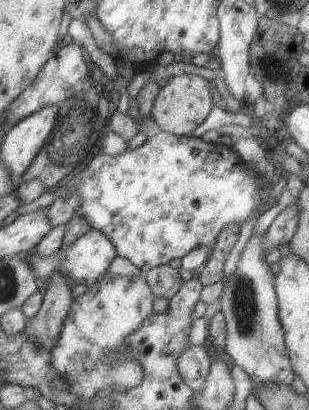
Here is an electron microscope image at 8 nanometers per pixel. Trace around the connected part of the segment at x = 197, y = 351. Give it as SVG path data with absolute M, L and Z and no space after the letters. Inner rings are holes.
M189 344L185 351L177 355L177 371L190 390L201 393L203 382L207 377L211 359L205 345Z

